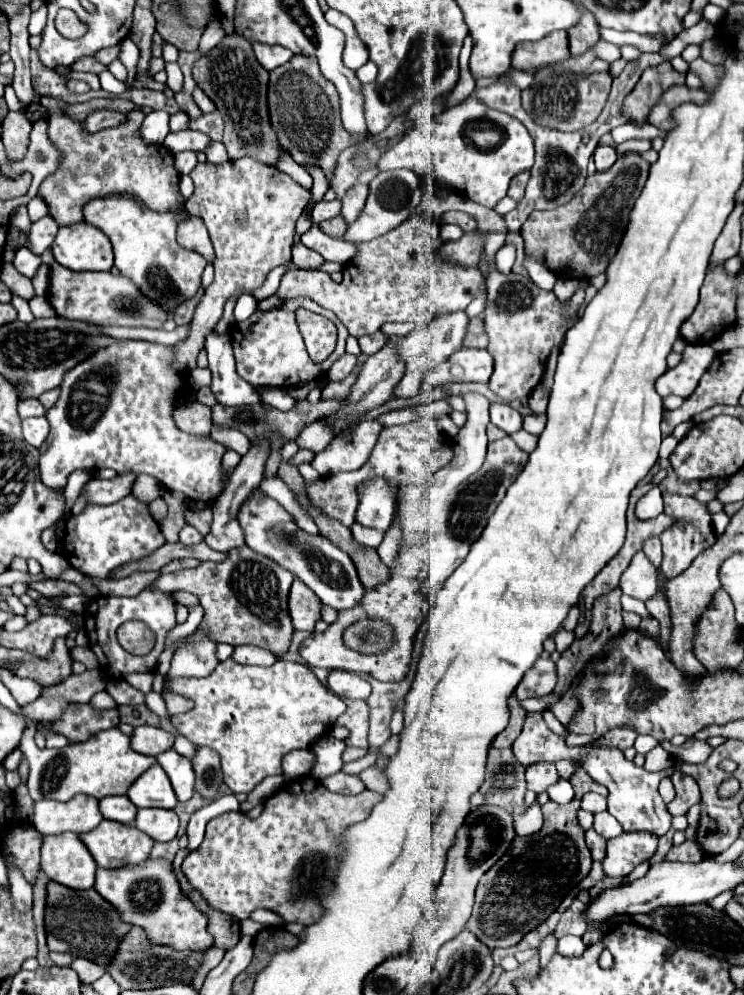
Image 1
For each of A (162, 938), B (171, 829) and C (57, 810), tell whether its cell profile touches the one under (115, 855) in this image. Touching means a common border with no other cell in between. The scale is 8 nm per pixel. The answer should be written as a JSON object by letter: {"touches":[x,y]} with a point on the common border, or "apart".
{"A":{"touches":[124,866]},"B":{"touches":[144,832]},"C":{"touches":[93,829]}}

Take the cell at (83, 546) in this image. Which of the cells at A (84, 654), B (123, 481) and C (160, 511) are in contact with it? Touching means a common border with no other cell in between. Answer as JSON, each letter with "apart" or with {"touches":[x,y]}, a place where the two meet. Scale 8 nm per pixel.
{"A":"apart","B":{"touches":[109,503]},"C":{"touches":[152,515]}}

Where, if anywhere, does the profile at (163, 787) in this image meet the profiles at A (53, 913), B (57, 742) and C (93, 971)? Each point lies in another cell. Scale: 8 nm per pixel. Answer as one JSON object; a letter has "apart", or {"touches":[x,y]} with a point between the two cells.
{"A":"apart","B":"apart","C":"apart"}

